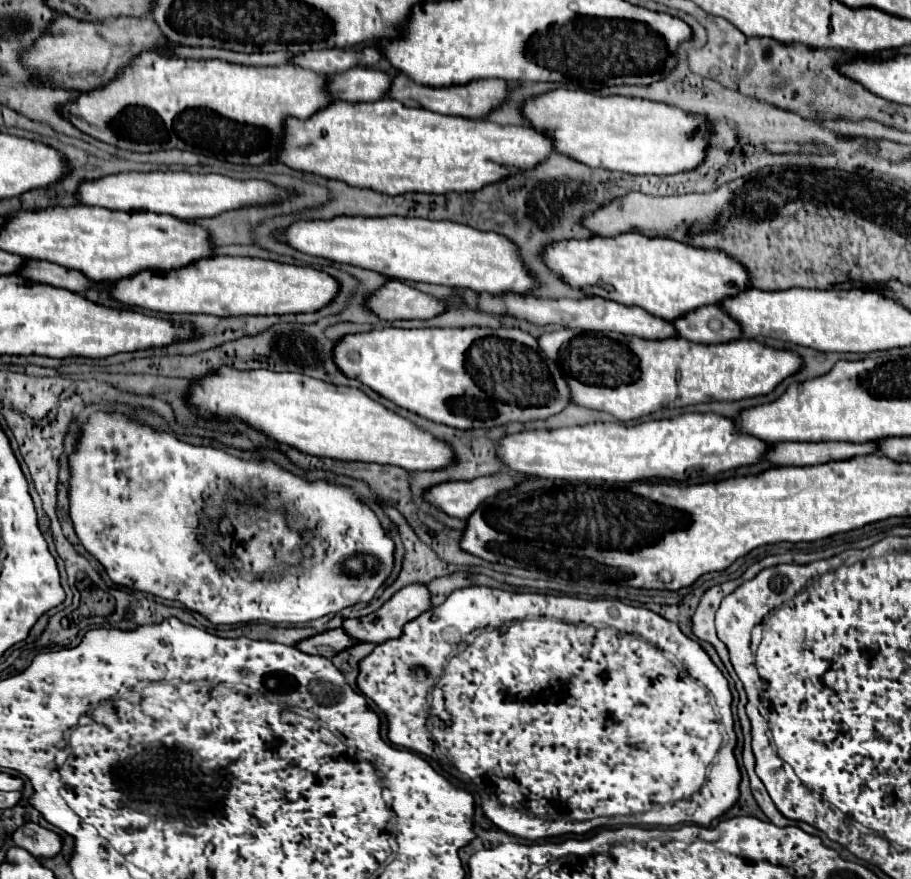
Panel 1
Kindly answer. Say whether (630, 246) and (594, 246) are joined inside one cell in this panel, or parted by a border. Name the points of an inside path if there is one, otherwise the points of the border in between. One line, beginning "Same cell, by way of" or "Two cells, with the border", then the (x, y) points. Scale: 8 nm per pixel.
Same cell, by way of (629, 248)

